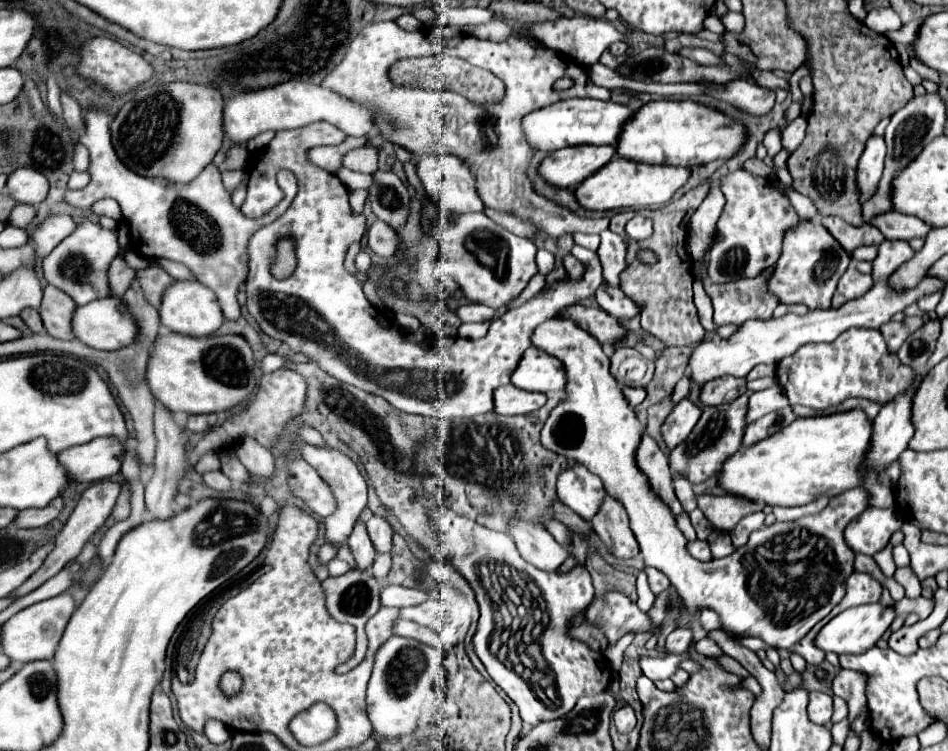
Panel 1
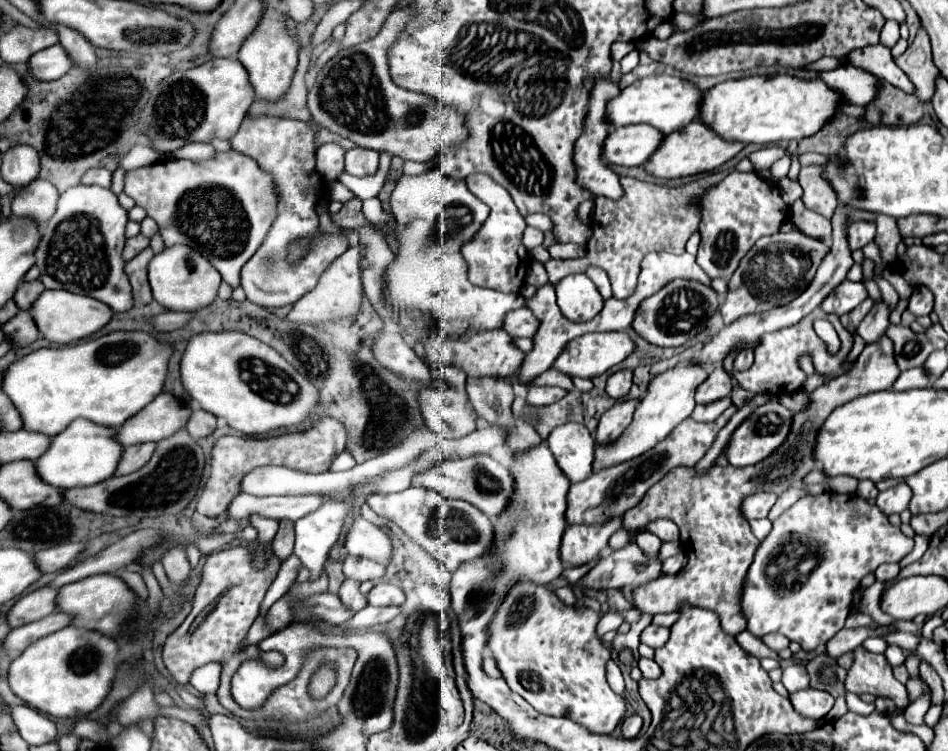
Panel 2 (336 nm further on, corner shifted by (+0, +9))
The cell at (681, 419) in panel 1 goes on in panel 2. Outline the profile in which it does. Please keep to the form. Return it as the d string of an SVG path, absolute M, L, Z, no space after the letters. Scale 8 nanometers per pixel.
M713 368L713 372L709 374L709 378L697 388L695 392L695 402L697 404L711 404L715 400L721 400L725 396L729 396L733 388L733 382L731 382L731 376L721 368Z

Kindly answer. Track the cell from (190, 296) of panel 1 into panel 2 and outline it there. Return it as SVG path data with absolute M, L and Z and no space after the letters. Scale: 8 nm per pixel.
M171 246L149 264L149 284L153 290L153 298L167 310L173 312L197 312L209 306L217 298L217 290L221 284L221 274L195 250L187 246Z

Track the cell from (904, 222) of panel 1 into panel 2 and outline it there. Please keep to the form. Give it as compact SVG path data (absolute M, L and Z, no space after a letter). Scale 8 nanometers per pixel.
M851 222L847 228L847 240L851 250L859 250L875 238L875 222Z

